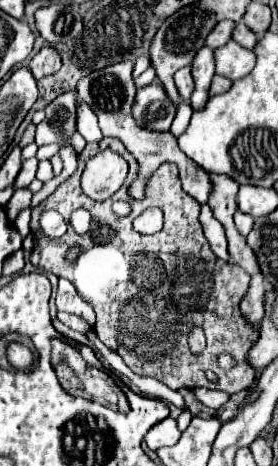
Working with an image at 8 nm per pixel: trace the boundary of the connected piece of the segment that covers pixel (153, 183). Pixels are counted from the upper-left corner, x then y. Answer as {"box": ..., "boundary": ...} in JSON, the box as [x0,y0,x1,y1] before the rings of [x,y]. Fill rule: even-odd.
{"box":[29,139,261,393],"boundary":[[[119,139],[87,143],[87,147],[79,153],[77,171],[31,213],[31,233],[35,247],[29,261],[35,267],[51,271],[57,277],[65,277],[75,285],[79,297],[87,301],[97,315],[97,337],[111,351],[119,353],[133,373],[141,377],[153,377],[175,391],[181,387],[207,387],[225,393],[249,389],[249,385],[255,381],[255,369],[247,363],[247,353],[257,343],[261,331],[261,327],[251,323],[239,309],[249,289],[249,275],[239,265],[221,261],[215,253],[211,255],[211,247],[203,237],[203,229],[197,219],[199,203],[183,191],[177,165],[163,163],[147,179],[145,197],[133,201],[129,199],[127,191],[137,179],[137,173],[139,165],[135,157],[121,145]],[[97,149],[113,149],[129,163],[129,175],[123,187],[115,193],[115,197],[103,203],[83,197],[79,187],[83,167],[93,155],[97,155]],[[117,199],[123,199],[133,207],[129,217],[117,217],[111,211],[111,203]],[[81,207],[91,213],[91,229],[83,237],[77,235],[69,225],[71,213]],[[149,207],[159,207],[165,213],[165,225],[155,235],[141,235],[133,229],[131,223]],[[45,209],[57,209],[63,215],[67,223],[67,233],[63,237],[51,239],[41,233],[39,215]],[[71,245],[81,247],[81,255],[73,265],[65,261],[65,251]],[[195,325],[201,327],[207,335],[207,347],[199,355],[191,353],[187,345],[187,335]],[[223,351],[229,351],[235,357],[235,367],[231,371],[217,367],[217,355]],[[213,363],[217,383],[209,383],[205,377],[205,371],[213,369]]]}

